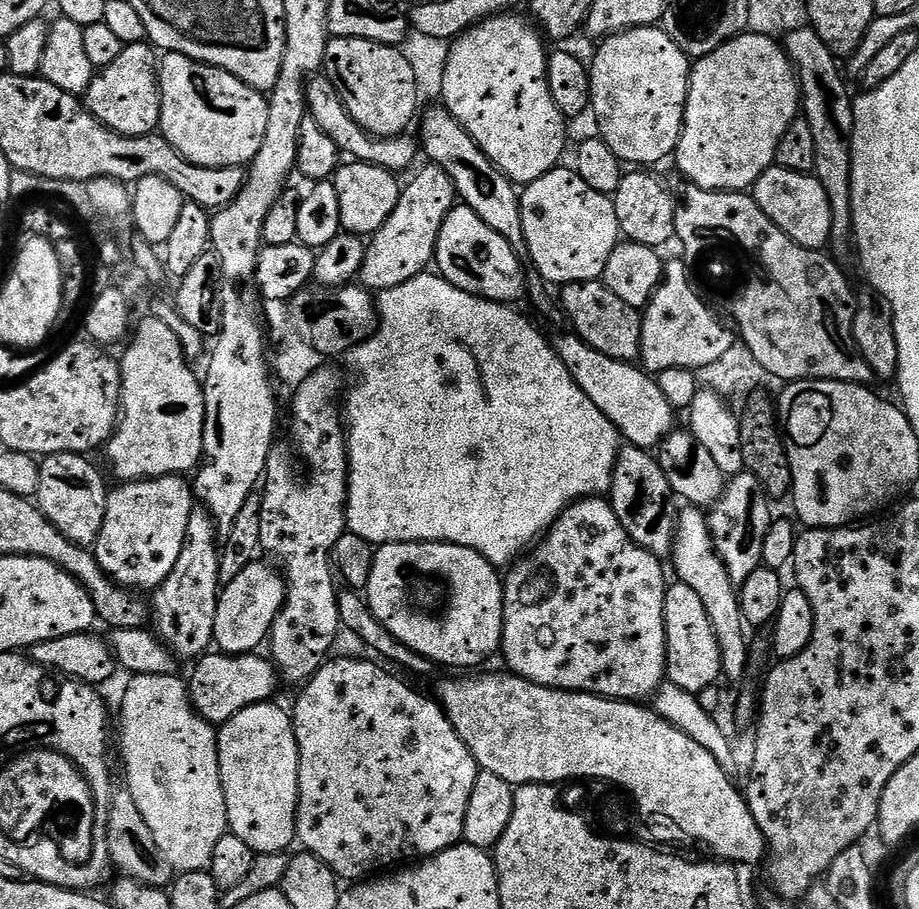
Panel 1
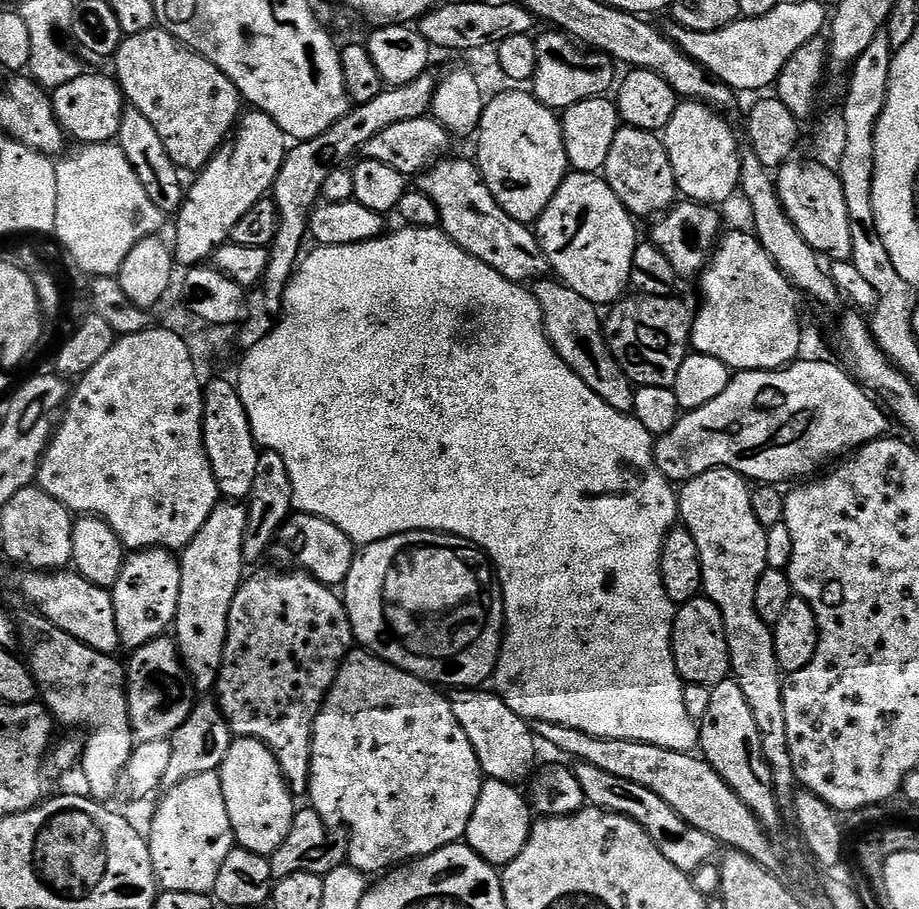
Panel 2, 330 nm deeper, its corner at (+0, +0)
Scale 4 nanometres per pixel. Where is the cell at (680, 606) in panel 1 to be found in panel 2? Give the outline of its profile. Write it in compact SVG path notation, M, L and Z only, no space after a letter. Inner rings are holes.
M697 598L677 607L676 620L672 624L672 653L680 679L685 684L711 688L729 679L730 654L726 646L726 630L722 626L722 614L714 602Z

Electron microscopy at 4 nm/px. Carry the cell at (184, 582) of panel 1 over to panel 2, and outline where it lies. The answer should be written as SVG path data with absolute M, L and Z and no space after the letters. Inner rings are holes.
M165 634L146 646L135 649L126 660L126 691L128 693L128 721L137 741L167 740L190 718L194 703L194 689L180 661L176 641Z

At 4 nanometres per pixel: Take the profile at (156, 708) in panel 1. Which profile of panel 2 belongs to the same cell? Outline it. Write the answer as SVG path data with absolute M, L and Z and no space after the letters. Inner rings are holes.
M219 771L186 778L186 782L167 789L160 798L152 816L152 829L146 832L157 885L165 892L215 893L218 870L222 870L226 854L236 844L230 814L226 814L226 798L222 798Z

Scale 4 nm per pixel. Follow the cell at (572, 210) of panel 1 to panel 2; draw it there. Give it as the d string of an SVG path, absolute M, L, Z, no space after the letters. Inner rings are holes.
M573 171L564 177L550 206L546 206L539 220L535 221L534 231L536 241L548 260L549 269L555 273L560 283L570 286L570 290L578 290L578 294L582 294L582 298L591 304L611 306L630 288L634 250L638 243L636 224L637 221L626 210L626 206L622 206L618 194L610 190L603 175Z

